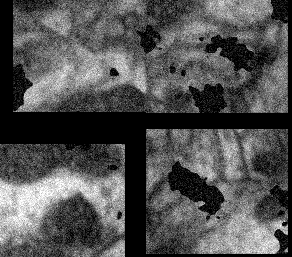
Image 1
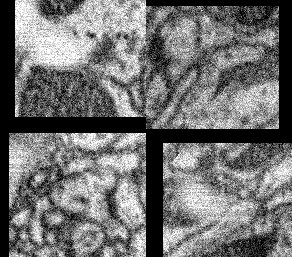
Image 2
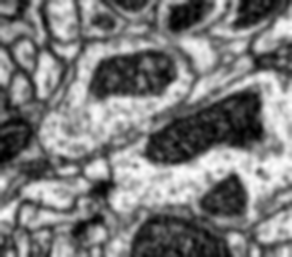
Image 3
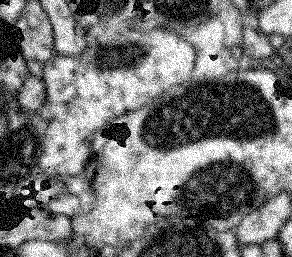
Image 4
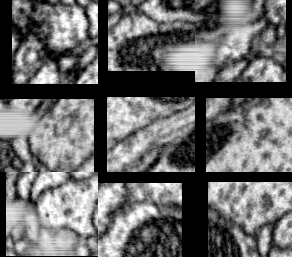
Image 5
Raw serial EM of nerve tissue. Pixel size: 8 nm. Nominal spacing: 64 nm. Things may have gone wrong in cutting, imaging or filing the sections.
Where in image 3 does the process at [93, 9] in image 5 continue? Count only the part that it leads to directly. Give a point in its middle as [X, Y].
[98, 21]

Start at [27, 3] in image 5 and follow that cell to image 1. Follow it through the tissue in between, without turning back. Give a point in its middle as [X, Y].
[233, 171]

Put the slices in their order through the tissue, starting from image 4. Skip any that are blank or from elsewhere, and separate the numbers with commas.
4, 1, 3, 2, 5

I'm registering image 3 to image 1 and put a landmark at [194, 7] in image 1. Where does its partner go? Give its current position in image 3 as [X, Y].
[37, 143]

